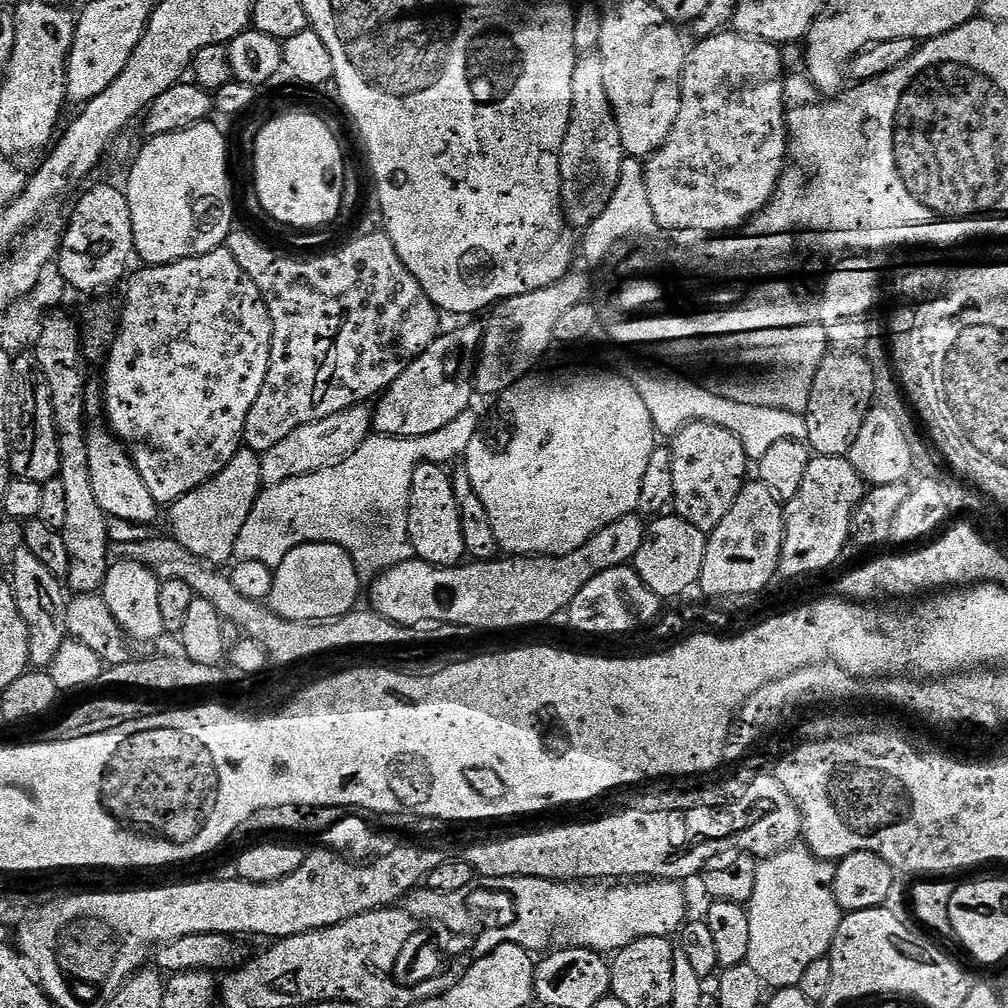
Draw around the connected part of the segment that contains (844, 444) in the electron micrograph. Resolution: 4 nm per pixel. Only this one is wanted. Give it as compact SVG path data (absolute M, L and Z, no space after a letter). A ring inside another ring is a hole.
M830 352L815 372L805 420L807 443L815 455L845 456L857 441L866 414L874 406L875 378L866 357L858 352Z

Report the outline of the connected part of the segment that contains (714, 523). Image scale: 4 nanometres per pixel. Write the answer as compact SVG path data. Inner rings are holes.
M710 422L687 424L677 436L671 437L670 447L674 462L672 504L675 515L690 522L690 526L698 526L698 530L706 534L712 533L730 512L749 479L750 461L746 450L742 450L742 442L738 442L730 430L710 426Z

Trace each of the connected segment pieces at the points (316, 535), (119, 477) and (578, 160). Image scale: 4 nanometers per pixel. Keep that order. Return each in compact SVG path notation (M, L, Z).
M372 434L369 435L362 446L358 446L358 450L354 450L354 454L350 454L350 458L346 458L346 462L338 462L338 466L323 468L305 476L290 478L281 484L265 487L261 491L260 497L254 502L246 522L242 522L242 530L238 530L235 559L262 562L275 570L282 562L282 558L286 558L286 554L290 554L290 550L294 550L299 544L337 544L339 548L343 548L345 552L350 554L350 558L356 563L357 569L361 573L379 574L385 572L387 568L398 566L406 559L406 468L404 472L404 448L406 448L405 441L399 440L397 436Z
M92 386L87 389L84 410L90 421L88 424L90 482L94 486L94 495L98 497L98 506L102 506L104 515L107 517L126 518L126 522L135 524L155 525L155 520L162 512L161 505L156 503L154 494L150 494L146 482L142 482L142 474L138 474L132 461L132 455L108 427L105 417L102 415L104 398L99 387Z
M584 54L577 59L574 79L570 82L570 98L570 126L560 142L560 201L569 225L583 230L598 219L606 206L610 206L626 158L622 134L618 134L618 122L606 94L600 55Z

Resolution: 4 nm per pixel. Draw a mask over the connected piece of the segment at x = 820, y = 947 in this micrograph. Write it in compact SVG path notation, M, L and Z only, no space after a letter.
M793 846L773 856L761 859L756 866L754 894L746 907L750 918L750 950L746 963L758 974L761 985L769 989L794 988L813 971L820 959L827 957L842 919L838 902L832 893L836 864L809 852L807 847Z

